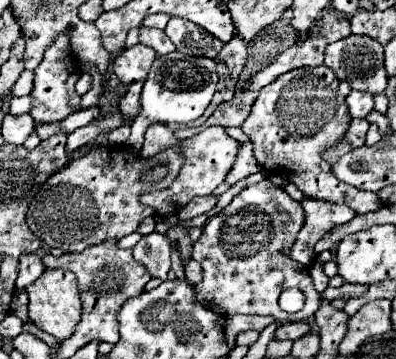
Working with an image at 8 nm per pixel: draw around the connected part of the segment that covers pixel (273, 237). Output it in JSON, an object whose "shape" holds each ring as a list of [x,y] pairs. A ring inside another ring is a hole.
{"shape":[[[264,179],[256,185],[248,185],[246,189],[242,189],[226,209],[222,209],[218,215],[206,221],[206,225],[202,227],[202,237],[196,241],[192,249],[192,259],[196,259],[202,265],[202,281],[194,285],[196,299],[218,315],[236,315],[236,313],[270,315],[280,323],[312,319],[320,307],[322,295],[316,293],[308,267],[284,253],[284,249],[290,249],[294,245],[296,235],[302,229],[302,223],[304,223],[302,205],[294,201],[282,187],[276,187],[270,179]],[[286,287],[298,287],[306,295],[306,303],[298,313],[286,313],[278,307],[280,291]]]}

